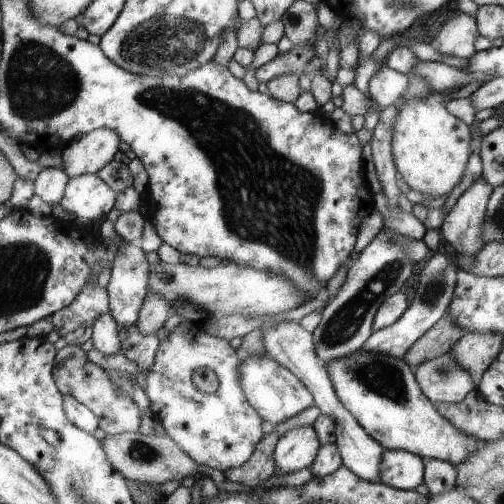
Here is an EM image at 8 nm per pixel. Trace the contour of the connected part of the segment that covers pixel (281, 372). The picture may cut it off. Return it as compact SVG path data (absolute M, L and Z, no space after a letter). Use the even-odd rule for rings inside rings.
M245 352L239 354L241 356L239 376L241 385L245 390L245 397L260 412L263 420L267 420L273 426L276 426L280 421L298 415L299 412L306 411L307 408L315 404L315 397L311 389L291 370L285 370L284 366L276 359L268 356L252 358ZM245 358L246 360L244 360Z

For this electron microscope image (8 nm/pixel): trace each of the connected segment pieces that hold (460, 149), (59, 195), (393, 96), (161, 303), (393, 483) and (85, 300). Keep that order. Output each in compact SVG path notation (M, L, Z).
M439 94L413 99L399 109L393 130L393 157L406 184L432 199L448 196L464 180L471 158L469 124L452 116Z
M62 167L45 168L35 180L37 194L49 204L64 200L71 176Z
M388 66L378 70L369 80L370 96L382 109L402 98L408 86L409 75L399 73Z
M148 293L139 312L136 326L146 337L156 337L156 331L164 327L165 320L175 311L159 295Z
M388 449L383 452L380 480L385 485L404 490L414 490L423 483L425 463L421 456L416 456L400 449Z
M91 281L74 304L53 315L54 325L70 345L84 346L93 338L99 316L111 312L111 294L98 281Z

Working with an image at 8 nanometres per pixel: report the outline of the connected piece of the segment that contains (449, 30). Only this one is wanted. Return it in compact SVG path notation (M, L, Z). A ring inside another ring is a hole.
M454 5L450 12L452 17L446 20L433 47L444 56L469 59L476 52L477 17L461 12Z

